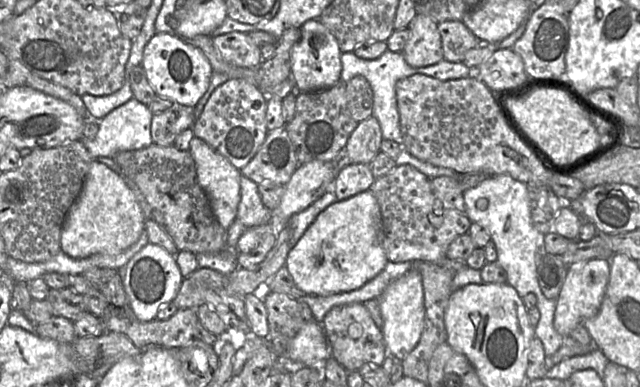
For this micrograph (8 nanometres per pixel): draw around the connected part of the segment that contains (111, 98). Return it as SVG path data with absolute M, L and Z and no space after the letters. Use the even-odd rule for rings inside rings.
M125 68L125 81L123 86L116 92L105 96L85 94L81 97L89 116L94 120L102 120L106 115L117 107L125 104L133 98L130 88L130 75L132 71Z

